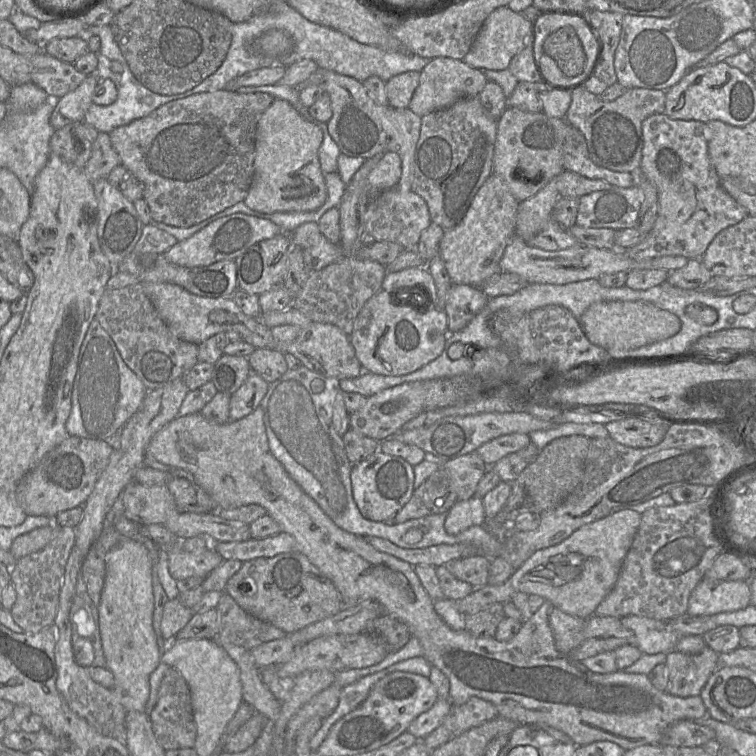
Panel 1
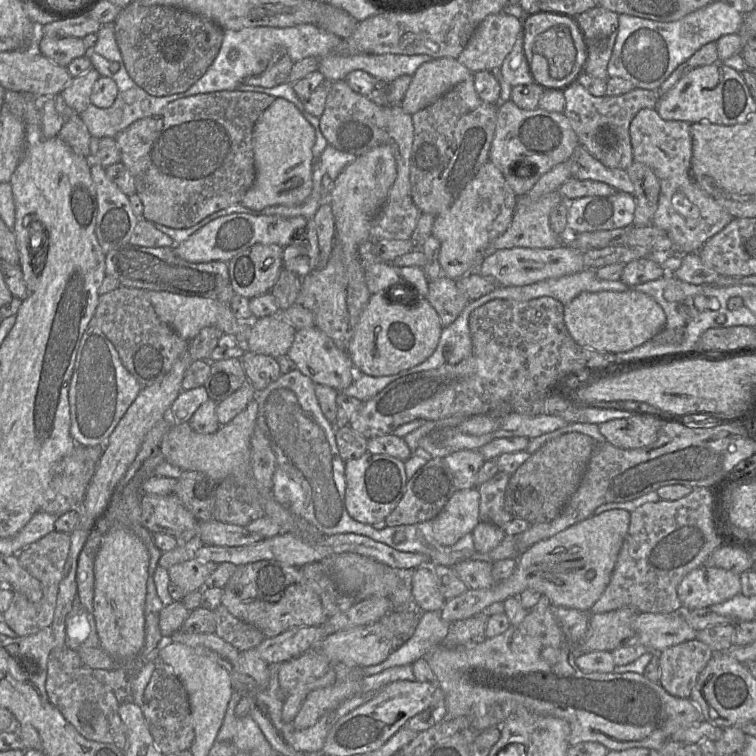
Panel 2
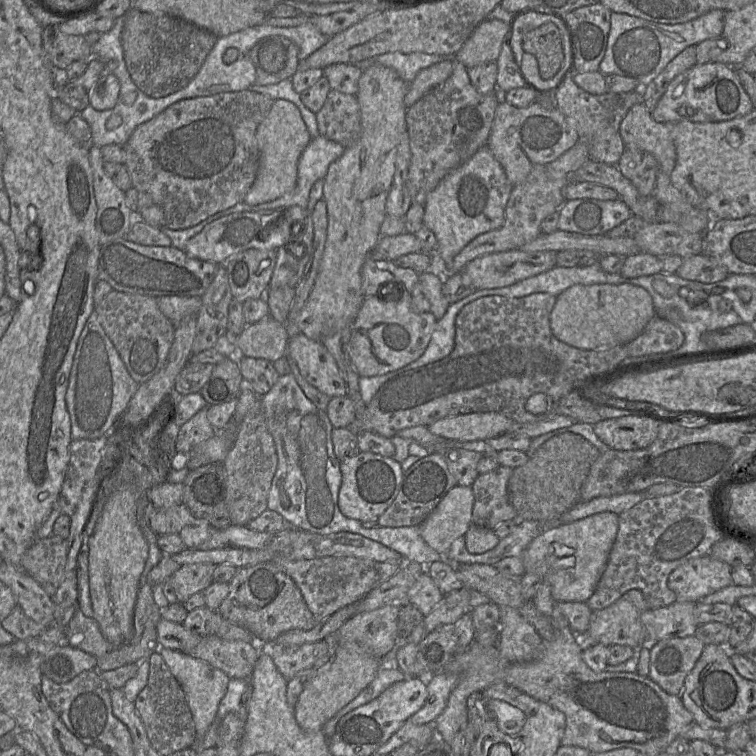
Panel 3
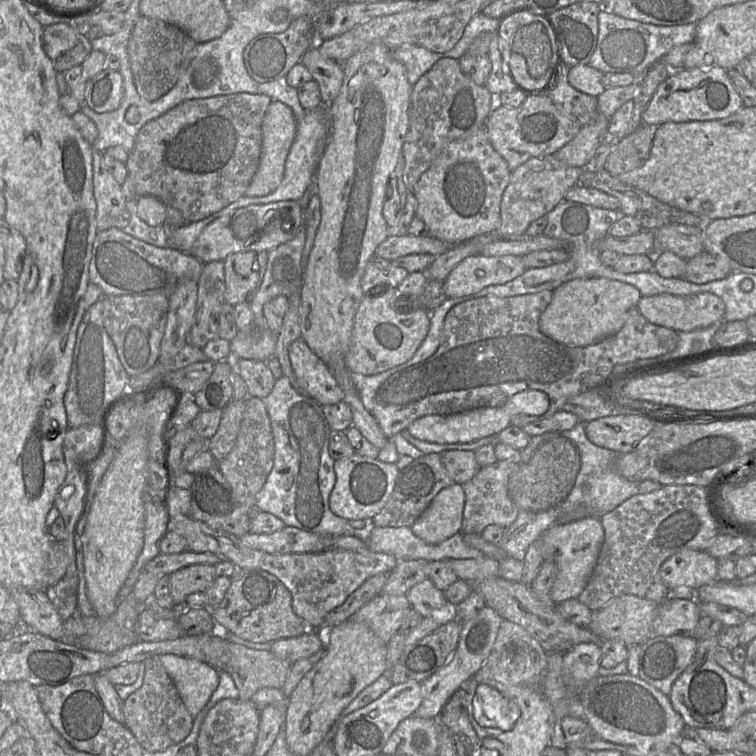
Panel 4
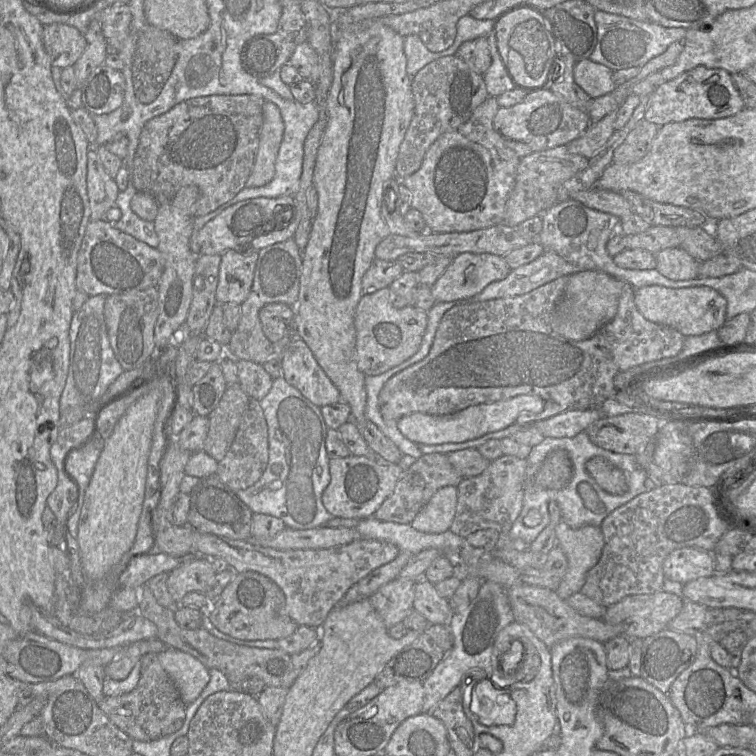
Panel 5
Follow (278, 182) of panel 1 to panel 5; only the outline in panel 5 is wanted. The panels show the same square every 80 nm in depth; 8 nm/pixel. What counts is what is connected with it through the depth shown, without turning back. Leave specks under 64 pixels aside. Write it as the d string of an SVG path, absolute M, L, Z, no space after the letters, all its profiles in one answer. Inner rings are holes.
M265 101L262 106L262 125L254 165L246 187L268 184L275 175L275 161L284 134L284 122L277 105Z

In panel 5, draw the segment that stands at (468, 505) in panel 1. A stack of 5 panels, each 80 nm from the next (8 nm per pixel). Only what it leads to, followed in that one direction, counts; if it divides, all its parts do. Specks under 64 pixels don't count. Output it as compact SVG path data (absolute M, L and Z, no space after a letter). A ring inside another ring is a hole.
M457 487L439 489L418 512L411 526L417 531L439 534L450 529L457 505Z

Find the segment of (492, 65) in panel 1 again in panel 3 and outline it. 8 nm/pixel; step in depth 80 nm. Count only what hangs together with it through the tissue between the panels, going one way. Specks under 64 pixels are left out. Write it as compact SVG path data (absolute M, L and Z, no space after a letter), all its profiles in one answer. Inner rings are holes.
M484 20L455 54L455 60L467 69L484 63L496 62L504 41L511 34L513 20Z

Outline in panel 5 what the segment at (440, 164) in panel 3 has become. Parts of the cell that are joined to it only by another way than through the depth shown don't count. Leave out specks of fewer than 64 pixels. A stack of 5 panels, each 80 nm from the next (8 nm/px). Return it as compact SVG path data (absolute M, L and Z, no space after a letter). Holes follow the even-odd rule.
M456 55L438 58L420 69L411 82L414 97L414 113L400 144L396 159L395 175L402 180L416 172L422 164L429 147L443 134L457 129L466 123L474 110L488 97L483 76L477 74Z

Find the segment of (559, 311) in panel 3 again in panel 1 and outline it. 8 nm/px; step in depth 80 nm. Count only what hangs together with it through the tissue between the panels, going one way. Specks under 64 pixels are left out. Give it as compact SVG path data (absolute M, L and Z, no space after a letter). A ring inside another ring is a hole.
M601 301L579 318L587 339L605 350L631 350L676 335L681 320L673 313L644 301Z

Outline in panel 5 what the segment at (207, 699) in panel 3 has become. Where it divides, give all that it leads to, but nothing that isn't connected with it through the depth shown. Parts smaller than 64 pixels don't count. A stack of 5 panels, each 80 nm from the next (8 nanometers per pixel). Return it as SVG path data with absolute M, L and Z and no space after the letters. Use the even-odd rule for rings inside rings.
M173 648L158 653L158 658L185 705L192 703L208 684L209 669L191 655Z

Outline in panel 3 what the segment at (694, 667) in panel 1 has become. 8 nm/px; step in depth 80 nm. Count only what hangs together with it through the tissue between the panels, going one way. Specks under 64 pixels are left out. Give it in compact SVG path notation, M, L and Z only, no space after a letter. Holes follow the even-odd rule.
M694 635L650 642L648 677L667 693L679 696L704 646Z

